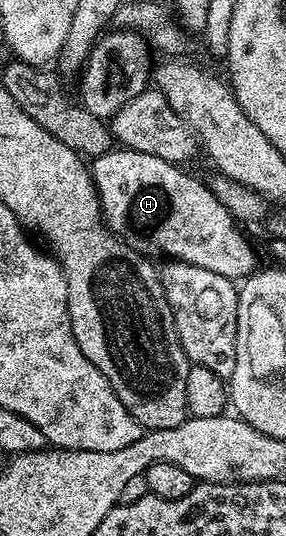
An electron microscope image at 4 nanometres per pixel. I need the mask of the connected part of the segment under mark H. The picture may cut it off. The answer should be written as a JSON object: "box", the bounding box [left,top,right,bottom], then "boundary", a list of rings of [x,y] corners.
{"box":[90,146,256,282],"boundary":[[[123,146],[93,157],[90,176],[98,191],[98,201],[106,225],[140,253],[155,252],[158,256],[166,256],[162,258],[183,260],[192,266],[204,266],[204,270],[212,270],[212,274],[224,274],[224,278],[235,282],[245,281],[256,271],[254,248],[245,236],[247,233],[234,219],[234,215],[220,206],[220,198],[212,194],[209,183],[205,179],[197,180],[196,177],[189,176],[184,169],[186,168],[154,154],[140,153]]]}

